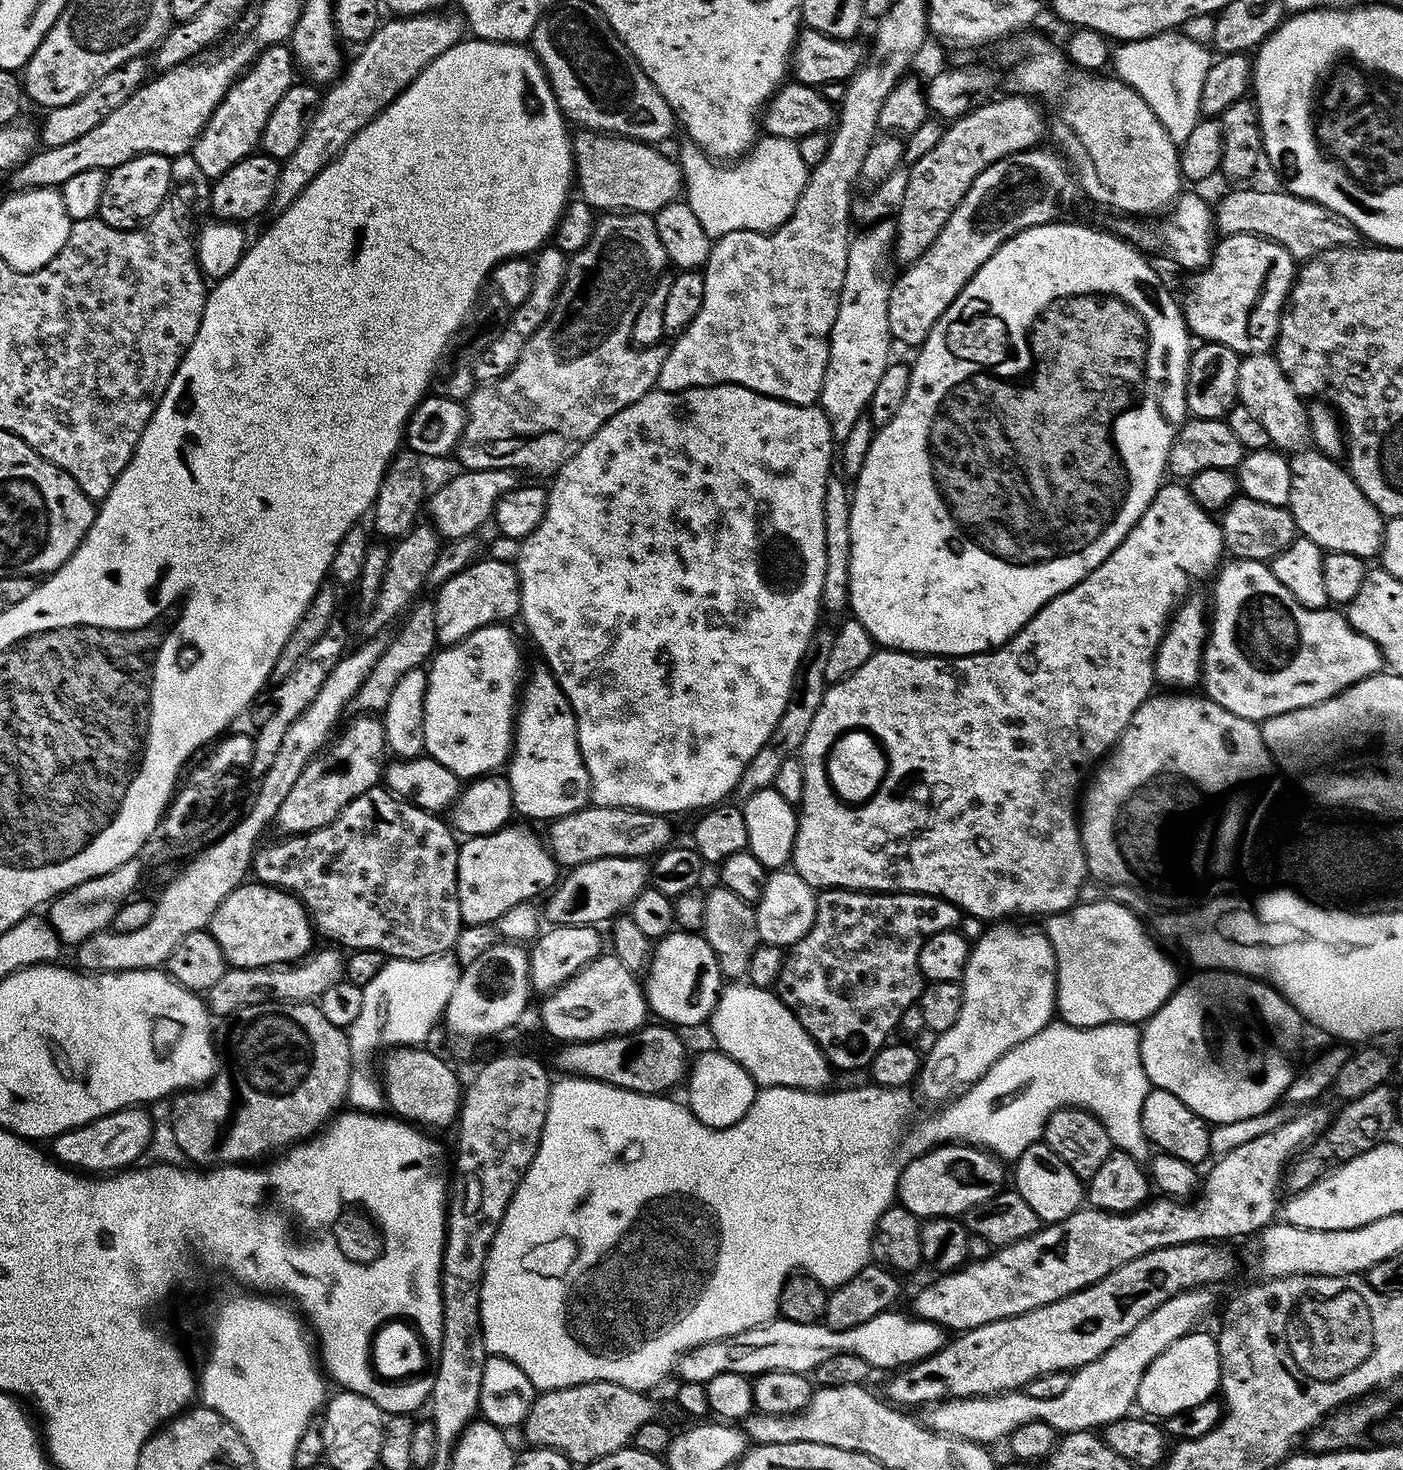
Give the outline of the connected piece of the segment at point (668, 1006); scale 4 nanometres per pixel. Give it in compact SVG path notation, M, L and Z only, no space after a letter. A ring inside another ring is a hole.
M673 930L655 941L642 987L653 1017L680 1030L696 1028L711 1017L720 997L722 977L718 958L703 935Z

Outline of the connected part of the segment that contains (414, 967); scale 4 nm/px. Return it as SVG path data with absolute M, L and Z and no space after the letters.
M445 954L425 960L388 958L382 970L378 970L378 974L363 985L362 1010L346 1029L354 1065L348 1083L347 1103L353 1109L380 1110L385 1107L381 1081L377 1077L375 1080L371 1072L371 1058L376 1048L423 1045L432 1027L441 1023L450 994L454 994L454 986L458 986L462 967L461 961L456 961L454 957Z

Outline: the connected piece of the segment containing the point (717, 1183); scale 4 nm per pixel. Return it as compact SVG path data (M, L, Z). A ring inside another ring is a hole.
M1053 1022L1046 1025L1042 1030L1038 1030L1038 1034L1034 1034L1030 1038L1026 1038L1026 1042L1018 1042L1018 1046L1014 1046L1006 1054L1002 1054L1002 1058L998 1058L998 1062L994 1062L994 1066L990 1066L990 1070L986 1070L986 1074L982 1074L982 1078L978 1082L968 1085L959 1096L947 1101L937 1112L932 1112L929 1116L924 1116L921 1120L916 1120L912 1125L908 1125L908 1111L912 1108L911 1091L903 1088L882 1088L879 1086L867 1086L868 1088L844 1088L841 1092L832 1092L833 1090L805 1090L803 1088L769 1088L767 1086L759 1089L760 1093L751 1100L750 1103L743 1109L744 1117L741 1120L733 1119L726 1128L711 1128L706 1126L688 1107L687 1103L676 1100L668 1100L667 1095L661 1094L658 1096L644 1096L641 1092L631 1092L625 1088L618 1086L610 1086L603 1084L597 1080L586 1080L583 1076L568 1076L567 1078L560 1078L551 1085L551 1092L549 1094L549 1112L546 1114L545 1126L542 1130L542 1138L540 1145L536 1151L534 1162L530 1162L530 1170L526 1170L526 1174L522 1178L522 1182L518 1186L518 1190L513 1194L512 1201L508 1204L506 1214L500 1223L500 1229L494 1234L492 1244L488 1248L488 1257L484 1263L484 1277L480 1283L480 1321L482 1322L482 1334L484 1335L484 1345L489 1354L493 1356L501 1356L506 1358L514 1366L518 1366L526 1374L526 1378L530 1378L530 1382L540 1392L553 1391L556 1388L570 1387L575 1384L594 1382L601 1380L602 1382L617 1383L619 1386L628 1387L632 1391L647 1393L650 1388L654 1387L660 1379L663 1378L667 1372L671 1373L675 1369L676 1361L680 1359L684 1353L689 1352L691 1348L702 1346L706 1342L714 1342L718 1338L726 1338L730 1334L738 1334L742 1330L750 1330L759 1324L767 1324L768 1321L777 1319L780 1310L780 1294L785 1280L793 1275L797 1270L809 1276L815 1276L817 1282L825 1286L835 1286L837 1284L845 1284L848 1278L854 1273L865 1267L866 1255L872 1250L872 1235L876 1229L878 1218L882 1218L885 1210L893 1207L896 1200L896 1183L900 1177L901 1170L907 1166L909 1162L916 1156L922 1155L924 1152L929 1152L931 1148L938 1147L939 1144L955 1144L963 1142L972 1145L974 1148L982 1148L992 1153L994 1156L1000 1157L1001 1161L1014 1162L1022 1154L1022 1150L1026 1150L1031 1144L1037 1143L1044 1135L1044 1127L1050 1117L1054 1115L1060 1108L1082 1108L1092 1113L1098 1118L1098 1122L1102 1122L1102 1126L1106 1130L1106 1134L1112 1140L1112 1147L1117 1152L1125 1152L1130 1154L1130 1158L1134 1158L1141 1166L1147 1165L1150 1160L1150 1141L1144 1134L1144 1110L1149 1103L1148 1088L1150 1089L1150 1081L1144 1063L1142 1062L1142 1054L1140 1053L1140 1032L1135 1027L1113 1022L1111 1024L1103 1024L1101 1028L1071 1028L1070 1025L1063 1022Z

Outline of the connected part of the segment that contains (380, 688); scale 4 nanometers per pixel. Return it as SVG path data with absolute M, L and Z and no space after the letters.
M417 603L407 613L406 619L403 621L403 624L405 623L404 629L396 637L393 635L389 639L382 658L378 658L378 662L374 666L374 670L370 670L366 682L362 682L354 701L354 708L357 708L355 710L357 713L383 713L387 702L390 700L390 694L393 693L394 686L401 681L402 676L415 668L424 668L437 651L436 622L434 620L435 603L419 604Z

